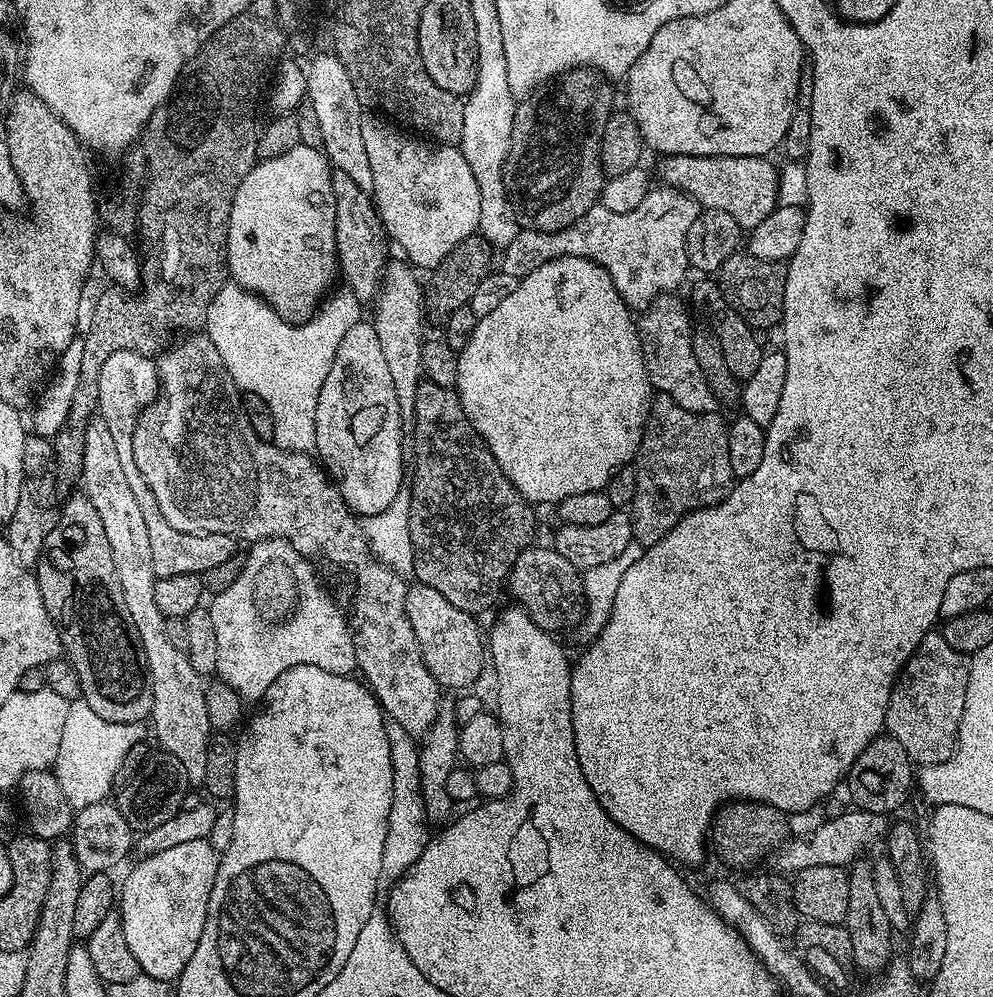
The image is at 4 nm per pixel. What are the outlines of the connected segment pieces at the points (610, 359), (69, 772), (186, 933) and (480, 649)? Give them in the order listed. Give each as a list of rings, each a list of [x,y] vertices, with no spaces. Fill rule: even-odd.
[[[563,256],[551,260],[549,264],[538,266],[531,274],[523,277],[515,290],[506,294],[506,298],[502,298],[502,302],[498,302],[498,306],[494,306],[490,314],[477,319],[470,338],[459,349],[456,361],[458,370],[454,391],[460,397],[460,405],[466,418],[483,438],[490,454],[494,454],[498,466],[502,466],[502,474],[510,478],[510,482],[527,498],[529,504],[555,506],[562,498],[570,498],[570,494],[586,494],[607,489],[610,478],[614,478],[619,468],[627,468],[635,461],[636,451],[642,442],[644,423],[648,421],[648,412],[652,409],[654,389],[648,381],[648,372],[644,369],[644,351],[640,345],[640,333],[633,309],[628,307],[628,303],[614,286],[610,274],[606,274],[602,266],[577,256]]]
[[[82,698],[69,703],[54,775],[73,810],[94,806],[94,802],[108,800],[113,795],[112,783],[120,776],[120,767],[126,754],[130,754],[130,750],[141,743],[140,739],[144,736],[142,729],[140,724],[106,722],[106,718],[98,718],[98,714],[94,714],[94,710],[90,710]]]
[[[199,840],[170,846],[170,850],[162,850],[135,862],[137,864],[129,870],[124,884],[122,880],[118,888],[118,911],[122,918],[122,930],[126,933],[126,946],[130,946],[130,954],[138,958],[141,973],[158,980],[179,981],[182,970],[186,970],[186,962],[190,962],[194,950],[198,950],[202,926],[206,926],[210,890],[214,890],[214,878],[218,874],[220,856],[207,840]]]
[[[419,582],[409,587],[404,605],[406,618],[410,618],[410,626],[418,638],[420,657],[441,689],[470,687],[479,678],[484,664],[486,668],[486,640],[482,628],[480,632],[476,625],[477,617],[458,610],[438,590],[430,590],[430,586]]]

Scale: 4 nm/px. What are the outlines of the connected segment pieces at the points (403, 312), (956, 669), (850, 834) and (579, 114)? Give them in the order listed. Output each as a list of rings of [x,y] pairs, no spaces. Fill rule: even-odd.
[[[389,259],[384,265],[380,291],[376,293],[374,301],[376,317],[371,317],[370,323],[378,334],[378,342],[382,346],[390,370],[390,379],[394,381],[394,394],[400,407],[400,418],[405,422],[411,422],[414,418],[414,394],[422,383],[424,370],[422,344],[426,339],[424,333],[426,309],[424,288],[421,281],[420,284],[416,281],[417,273],[403,259],[400,260]]]
[[[936,630],[927,632],[918,642],[918,650],[904,663],[892,687],[884,727],[907,750],[917,765],[941,764],[952,757],[956,748],[962,706],[966,702],[968,660],[965,653],[954,650]]]
[[[846,810],[841,816],[825,819],[824,824],[809,836],[789,839],[788,843],[775,853],[775,871],[780,874],[795,874],[810,870],[810,866],[838,866],[844,868],[861,855],[863,848],[875,840],[883,841],[889,832],[890,820],[883,812]]]
[[[591,66],[582,68],[572,68],[569,72],[563,73],[555,81],[556,92],[546,92],[542,96],[529,95],[529,100],[521,99],[519,101],[516,116],[512,119],[512,148],[508,151],[508,161],[504,163],[505,181],[504,185],[508,191],[508,197],[513,200],[516,206],[517,217],[522,221],[523,227],[528,230],[537,232],[560,232],[566,226],[573,224],[578,218],[582,218],[591,208],[597,207],[600,191],[606,179],[604,175],[604,167],[600,164],[600,146],[599,138],[602,130],[606,126],[606,122],[612,117],[614,105],[612,105],[612,88],[609,77],[603,72],[596,71]]]

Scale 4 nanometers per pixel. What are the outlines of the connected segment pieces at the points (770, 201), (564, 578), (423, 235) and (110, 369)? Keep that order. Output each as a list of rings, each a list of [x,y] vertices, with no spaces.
[[[665,156],[660,176],[667,187],[685,192],[690,199],[707,210],[722,210],[725,214],[730,214],[730,218],[734,218],[741,229],[750,230],[758,226],[758,222],[762,222],[766,214],[773,212],[781,199],[780,176],[770,161],[771,159],[763,156]]]
[[[529,546],[524,549],[524,553],[512,563],[512,568],[508,571],[506,588],[512,591],[512,596],[519,607],[524,608],[531,616],[533,622],[544,628],[547,632],[561,634],[567,630],[575,629],[580,623],[585,611],[586,601],[584,599],[584,578],[581,569],[575,568],[562,554],[556,552],[555,547],[538,548]]]
[[[361,115],[360,125],[362,143],[366,146],[366,159],[370,162],[372,175],[370,190],[374,195],[374,202],[387,239],[391,243],[393,240],[417,269],[437,268],[446,258],[446,254],[450,254],[450,250],[458,246],[458,242],[473,235],[480,227],[480,191],[478,182],[474,182],[474,170],[470,170],[470,162],[466,162],[459,147],[417,138],[401,130],[395,123],[389,122],[383,115]]]
[[[119,348],[106,362],[98,374],[98,409],[99,419],[110,426],[110,434],[121,442],[131,441],[136,419],[142,410],[160,393],[160,373],[158,364],[151,355],[138,352],[134,348]]]

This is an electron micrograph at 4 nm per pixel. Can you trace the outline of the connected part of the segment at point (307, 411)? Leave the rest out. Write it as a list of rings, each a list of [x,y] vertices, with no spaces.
[[[229,282],[222,290],[218,290],[206,310],[203,331],[210,338],[210,342],[218,346],[218,354],[222,354],[222,362],[241,393],[258,394],[258,398],[266,402],[274,418],[272,440],[287,452],[311,453],[315,449],[316,403],[322,390],[322,382],[336,360],[336,351],[346,330],[350,330],[350,326],[354,326],[361,319],[362,301],[348,287],[338,288],[321,303],[315,314],[302,324],[292,324],[291,321],[284,320],[255,292],[247,292],[235,282]]]

